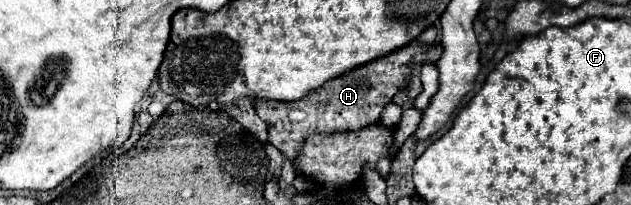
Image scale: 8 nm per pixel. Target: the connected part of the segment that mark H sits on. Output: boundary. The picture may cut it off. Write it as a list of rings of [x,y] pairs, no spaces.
[[[413,40],[411,44],[393,50],[377,60],[371,60],[355,70],[349,70],[329,82],[325,82],[321,88],[311,90],[307,96],[293,100],[293,102],[271,102],[271,100],[255,100],[251,98],[251,104],[255,104],[255,112],[259,112],[259,118],[267,122],[269,126],[269,144],[273,144],[277,150],[281,150],[289,162],[295,162],[297,152],[303,148],[307,136],[319,132],[319,134],[339,134],[339,132],[355,132],[359,128],[365,128],[369,124],[375,124],[383,112],[383,108],[393,100],[395,94],[401,90],[407,90],[411,84],[413,68],[419,64],[435,64],[441,56],[439,44],[423,44],[419,40]]]

